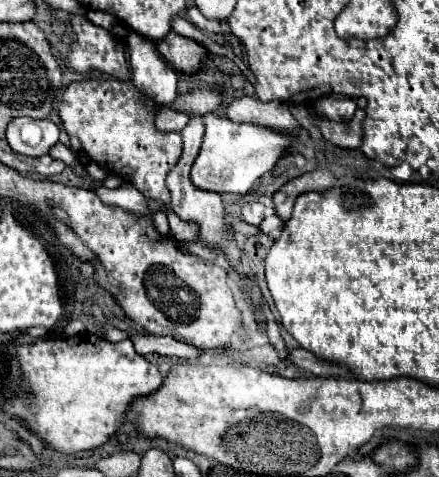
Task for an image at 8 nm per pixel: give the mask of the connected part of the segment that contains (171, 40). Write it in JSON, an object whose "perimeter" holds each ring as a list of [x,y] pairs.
{"perimeter":[[[167,33],[163,41],[155,41],[157,51],[185,75],[193,75],[201,67],[201,59],[207,57],[207,49],[193,39],[181,37],[177,33]]]}

